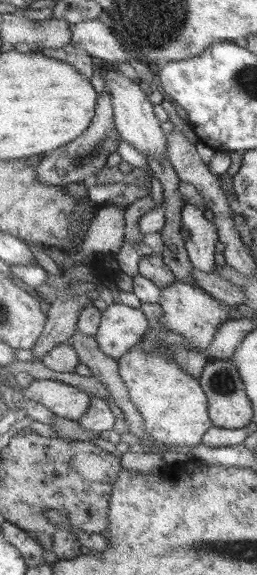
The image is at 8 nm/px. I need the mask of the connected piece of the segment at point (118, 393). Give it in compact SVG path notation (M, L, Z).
M76 329L73 335L68 338L67 343L69 345L73 345L73 348L75 348L75 351L77 351L80 363L91 369L91 371L93 372L93 377L97 378L99 381L101 381L101 383L103 383L103 385L105 385L109 393L111 393L111 398L117 404L117 407L119 407L122 410L123 414L125 414L124 420L126 420L130 427L129 433L139 438L139 445L135 449L143 453L157 454L171 451L169 445L161 444L160 446L158 446L157 444L155 444L155 440L153 440L152 437L149 437L146 434L146 431L144 430L144 421L142 414L139 412L139 410L137 410L137 407L135 407L131 403L128 389L126 388L126 385L123 383L123 380L118 374L118 359L111 358L111 356L104 354L103 351L101 351L101 347L99 347L99 343L96 341L96 337L93 337L93 335L87 335L83 333L83 331L79 331L79 329Z

